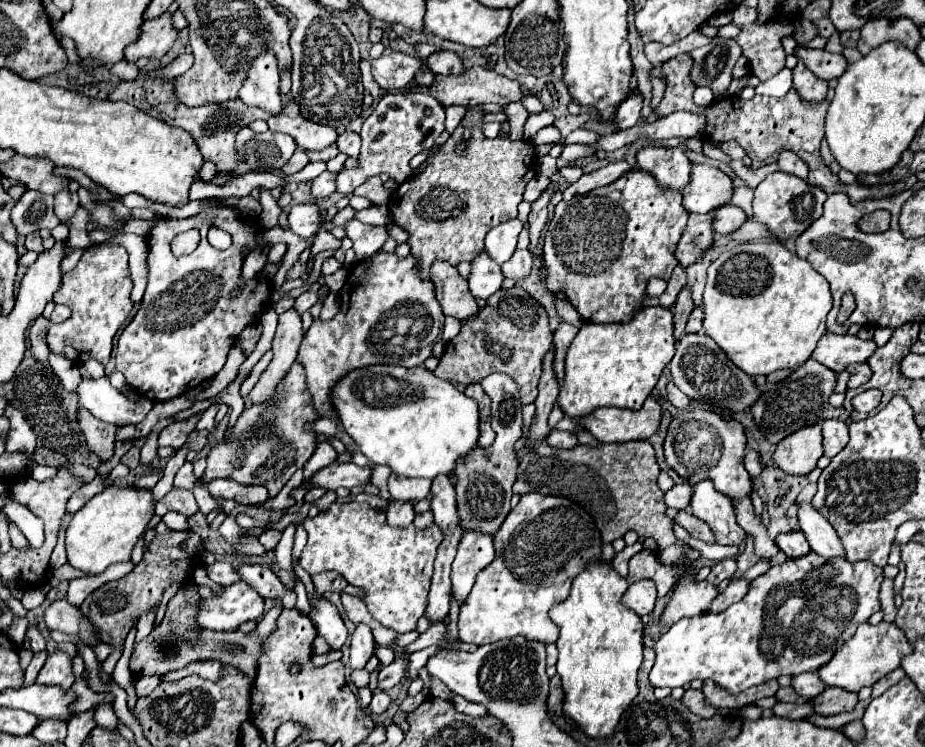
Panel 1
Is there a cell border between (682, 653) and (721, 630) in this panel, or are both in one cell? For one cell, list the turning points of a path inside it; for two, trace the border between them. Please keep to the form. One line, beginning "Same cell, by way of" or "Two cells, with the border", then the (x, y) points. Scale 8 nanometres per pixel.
Same cell, by way of (681, 645)

